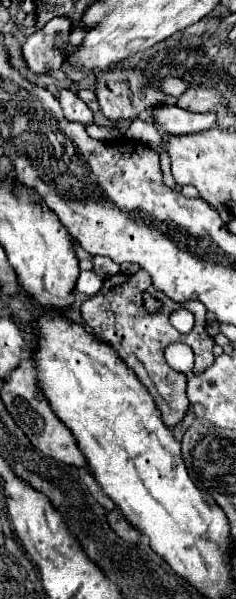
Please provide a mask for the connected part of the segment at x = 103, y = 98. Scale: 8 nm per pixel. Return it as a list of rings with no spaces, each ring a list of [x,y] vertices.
[[[116,70],[116,72],[100,72],[96,76],[98,80],[98,88],[96,88],[96,96],[98,96],[98,104],[100,104],[100,112],[104,114],[106,120],[110,120],[114,126],[118,126],[120,122],[138,118],[148,114],[154,106],[168,102],[170,98],[164,96],[162,92],[150,88],[146,84],[146,78],[138,72],[138,70]]]

